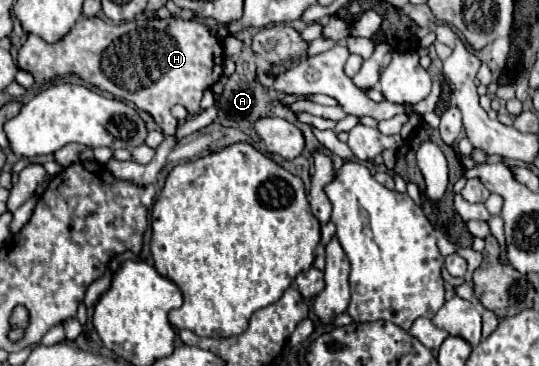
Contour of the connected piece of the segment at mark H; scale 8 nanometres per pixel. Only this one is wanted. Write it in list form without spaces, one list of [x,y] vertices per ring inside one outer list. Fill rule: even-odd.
[[[84,18],[58,44],[46,44],[30,34],[18,50],[18,66],[34,76],[36,84],[68,74],[80,76],[84,82],[112,96],[132,102],[148,112],[164,136],[174,134],[178,120],[170,114],[174,104],[182,104],[190,116],[200,112],[204,90],[212,88],[222,76],[224,48],[210,32],[206,22],[182,18],[146,18],[124,24],[108,24],[102,18]]]

